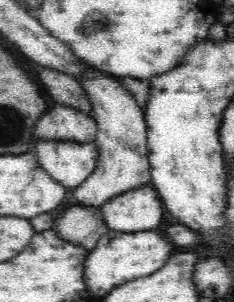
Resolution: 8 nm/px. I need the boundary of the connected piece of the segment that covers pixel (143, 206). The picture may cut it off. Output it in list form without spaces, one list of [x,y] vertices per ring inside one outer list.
[[[141,186],[101,206],[103,224],[115,232],[149,232],[161,224],[163,202],[153,186]]]

